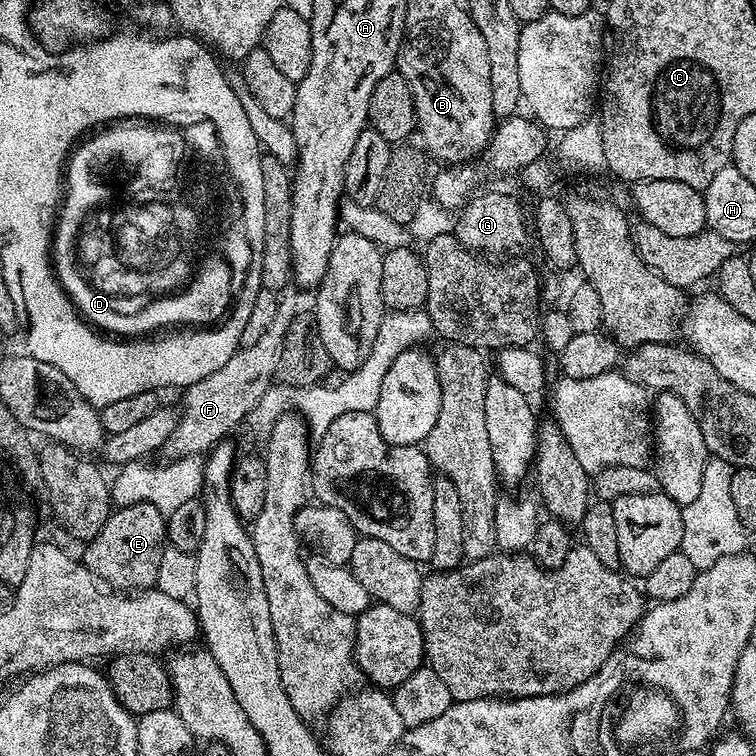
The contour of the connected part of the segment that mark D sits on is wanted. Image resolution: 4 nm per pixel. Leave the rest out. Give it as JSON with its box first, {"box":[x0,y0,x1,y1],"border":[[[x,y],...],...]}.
{"box":[48,112,256,344],"border":[[[120,112],[120,116],[100,116],[100,120],[92,120],[92,124],[84,124],[72,140],[68,140],[68,148],[64,148],[64,156],[60,156],[60,168],[56,168],[56,204],[52,204],[52,220],[48,220],[48,272],[52,272],[52,280],[56,280],[56,288],[60,288],[60,296],[68,300],[68,308],[76,312],[76,320],[96,336],[96,340],[104,340],[104,344],[160,344],[160,340],[176,340],[176,336],[204,336],[204,332],[220,332],[228,320],[232,320],[232,312],[239,311],[240,291],[244,288],[244,279],[248,272],[256,268],[252,261],[253,241],[246,234],[246,226],[242,222],[242,206],[244,205],[244,188],[240,188],[240,180],[236,180],[236,172],[232,172],[232,164],[228,164],[228,148],[224,148],[224,136],[218,136],[220,128],[216,128],[216,120],[208,120],[208,116],[152,116],[152,112]]]}

